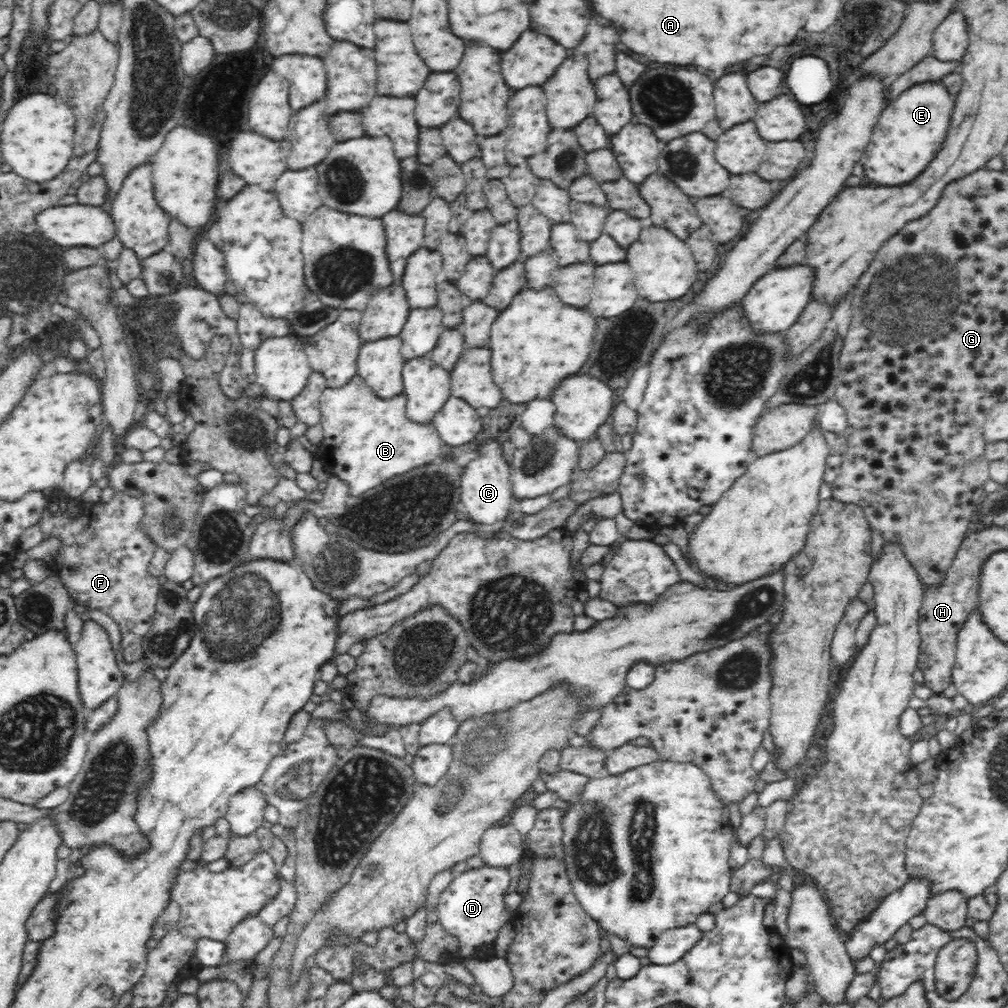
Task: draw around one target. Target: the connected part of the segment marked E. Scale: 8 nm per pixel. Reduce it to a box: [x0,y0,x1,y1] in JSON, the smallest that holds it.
[859,81,954,185]

